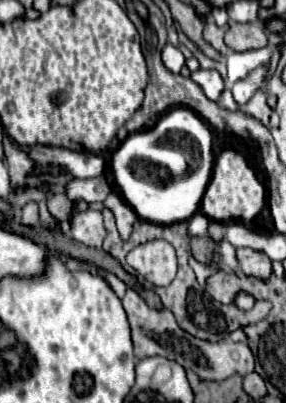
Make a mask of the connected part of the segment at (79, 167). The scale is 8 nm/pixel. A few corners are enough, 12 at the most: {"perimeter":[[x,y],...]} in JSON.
{"perimeter":[[31,145],[31,161],[59,163],[79,179],[105,173],[97,153]]}

